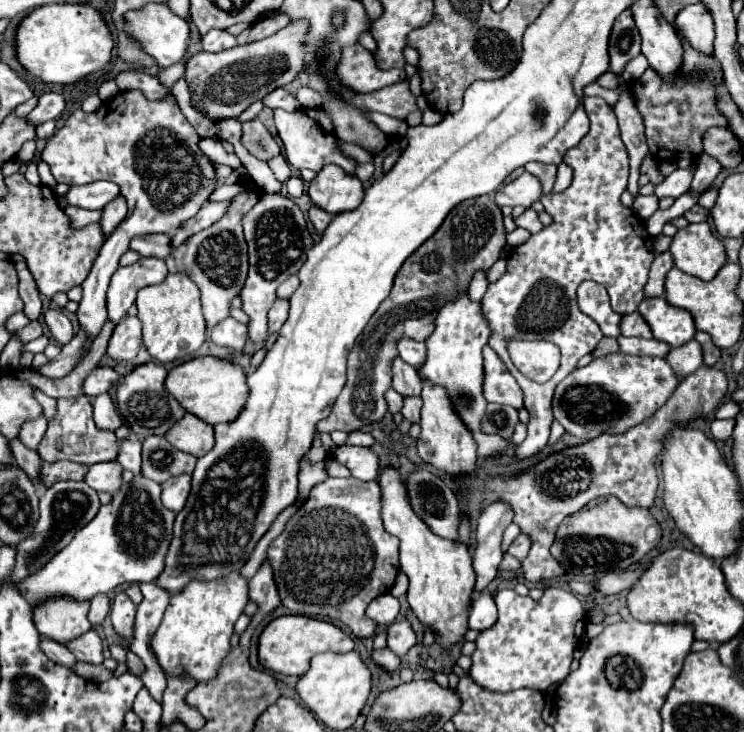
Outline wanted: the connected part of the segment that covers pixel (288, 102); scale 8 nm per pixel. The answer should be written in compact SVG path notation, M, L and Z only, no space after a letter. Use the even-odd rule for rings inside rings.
M282 87L274 89L272 93L268 93L262 99L262 103L266 107L270 107L270 109L284 109L284 111L296 111L296 109L300 109L298 99L294 95L290 95L290 93L286 93Z

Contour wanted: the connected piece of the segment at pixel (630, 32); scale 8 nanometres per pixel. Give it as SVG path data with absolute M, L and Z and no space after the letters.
M626 9L616 17L612 35L610 35L610 69L622 73L626 63L640 55L640 33L632 19L632 11Z

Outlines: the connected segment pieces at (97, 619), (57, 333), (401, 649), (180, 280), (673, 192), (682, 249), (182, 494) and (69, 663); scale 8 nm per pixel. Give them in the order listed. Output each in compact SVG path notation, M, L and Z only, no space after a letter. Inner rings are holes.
M98 594L91 600L88 620L94 625L101 624L110 610L110 600L105 594Z
M48 309L42 317L44 317L44 325L48 327L48 331L56 343L66 345L74 337L72 323L60 309Z
M396 619L390 627L388 627L388 647L398 655L406 655L408 649L416 645L416 633L410 625L408 619Z
M170 273L162 283L140 289L136 297L138 317L144 325L144 345L160 363L172 363L198 351L206 341L206 321L200 305L200 289L190 277Z
M690 167L688 169L674 169L668 177L664 177L662 183L658 183L654 187L654 195L658 199L662 199L662 197L674 197L676 199L690 189L691 182L692 169Z
M692 223L674 235L670 245L674 265L694 277L710 281L726 263L724 245L712 235L708 223Z
M178 475L178 477L170 477L164 485L162 485L162 501L166 505L166 509L172 509L174 513L178 513L184 507L184 501L190 493L190 475Z
M40 635L40 649L44 651L44 655L54 661L54 663L60 663L60 665L66 665L68 669L74 667L76 663L76 657L72 657L72 653L68 653L68 649L64 649L62 643L50 639L50 637L44 637Z

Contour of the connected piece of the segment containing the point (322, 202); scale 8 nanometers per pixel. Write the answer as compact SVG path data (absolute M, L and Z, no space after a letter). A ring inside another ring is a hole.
M328 165L316 173L310 181L308 197L312 205L338 215L344 211L354 211L364 197L364 185L356 175L348 175L336 165Z

